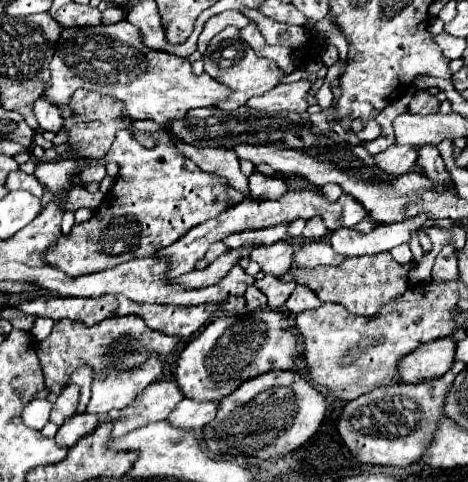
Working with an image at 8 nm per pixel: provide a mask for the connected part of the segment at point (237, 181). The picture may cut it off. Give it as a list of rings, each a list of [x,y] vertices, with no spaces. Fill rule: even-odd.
[[[174,139],[174,143],[182,149],[184,157],[192,159],[202,171],[224,177],[230,187],[234,187],[236,191],[240,191],[242,195],[248,197],[248,193],[250,193],[248,177],[240,171],[240,163],[238,163],[238,157],[234,157],[234,153],[230,153],[226,149],[214,149],[214,147],[202,147],[202,149],[190,147],[176,139]]]

